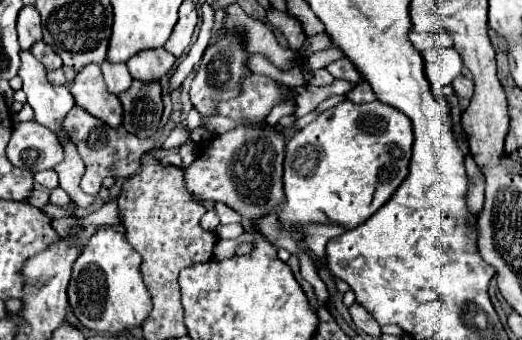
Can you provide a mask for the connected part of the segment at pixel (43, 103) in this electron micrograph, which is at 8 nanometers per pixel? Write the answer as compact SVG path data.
M20 52L20 60L22 64L18 76L24 82L22 90L28 96L28 104L36 114L34 120L54 130L58 136L68 136L68 130L64 128L64 118L76 104L70 92L70 84L50 84L46 80L44 66L30 52Z

